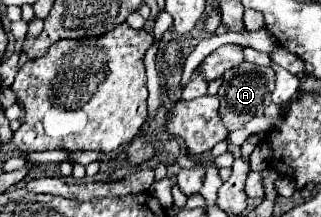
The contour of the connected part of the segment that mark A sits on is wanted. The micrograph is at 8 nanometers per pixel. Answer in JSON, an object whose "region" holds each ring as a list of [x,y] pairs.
{"region":[[[244,62],[242,66],[236,66],[234,70],[228,70],[224,74],[224,82],[218,90],[220,98],[220,114],[226,122],[226,128],[230,132],[240,130],[252,116],[262,116],[264,108],[272,102],[272,90],[274,90],[274,70],[262,70],[252,62]]]}

